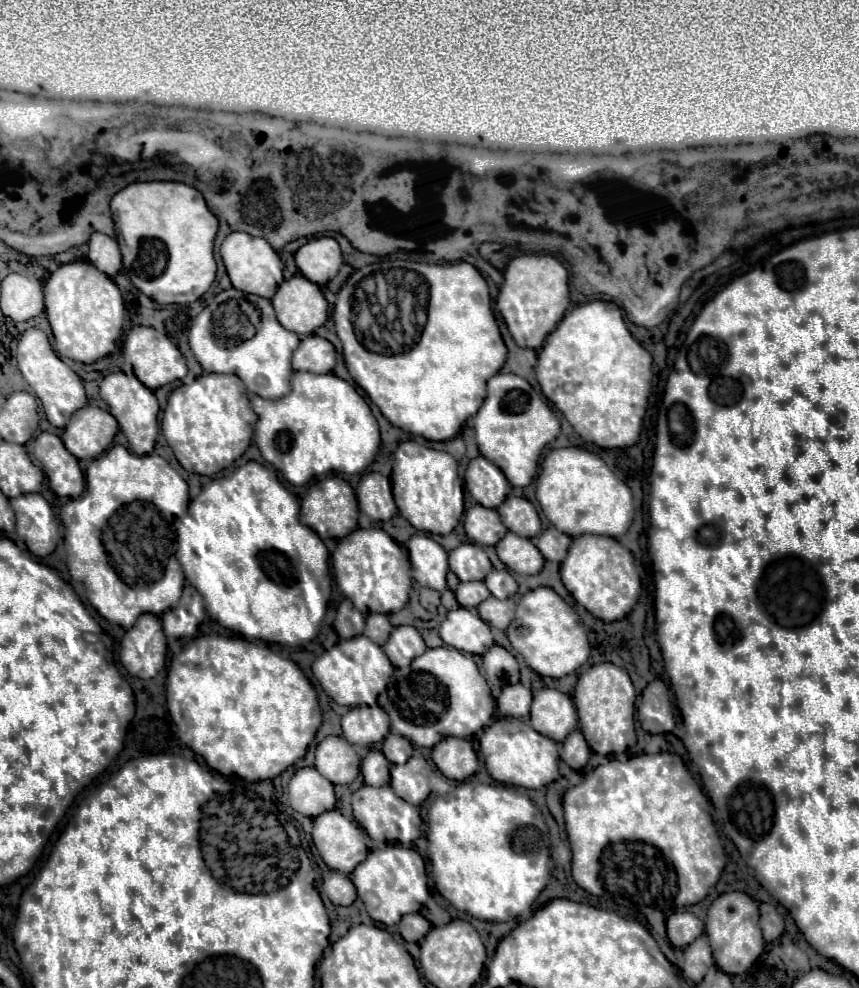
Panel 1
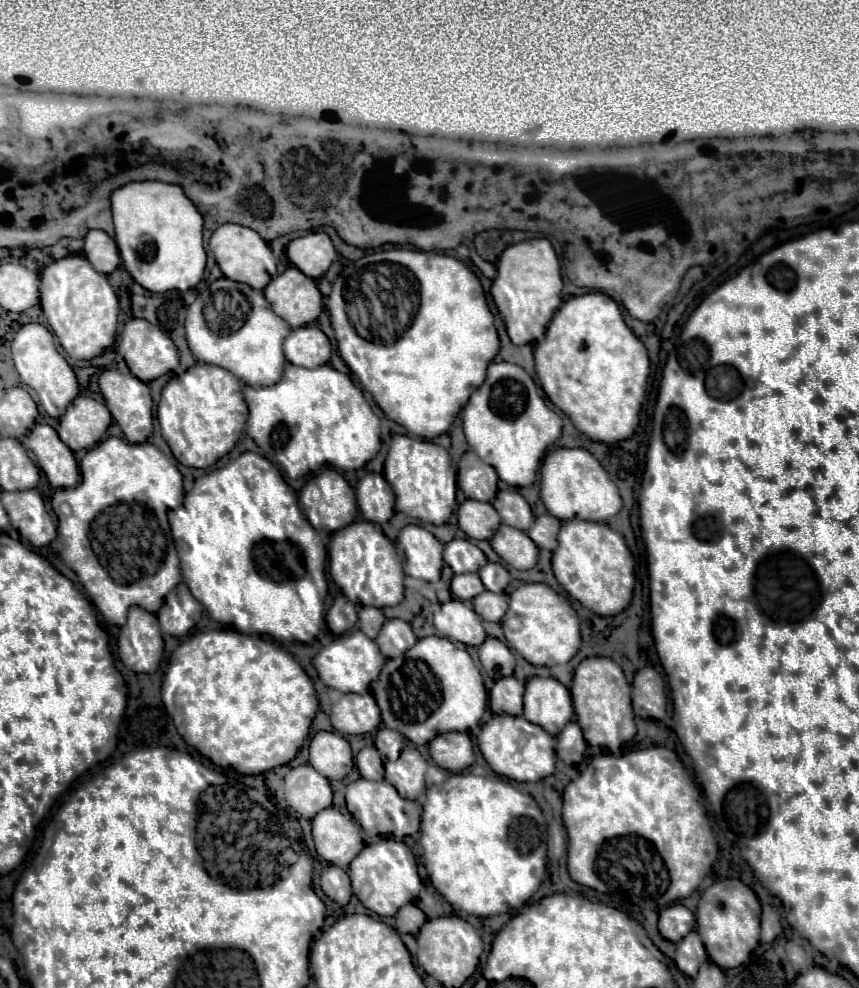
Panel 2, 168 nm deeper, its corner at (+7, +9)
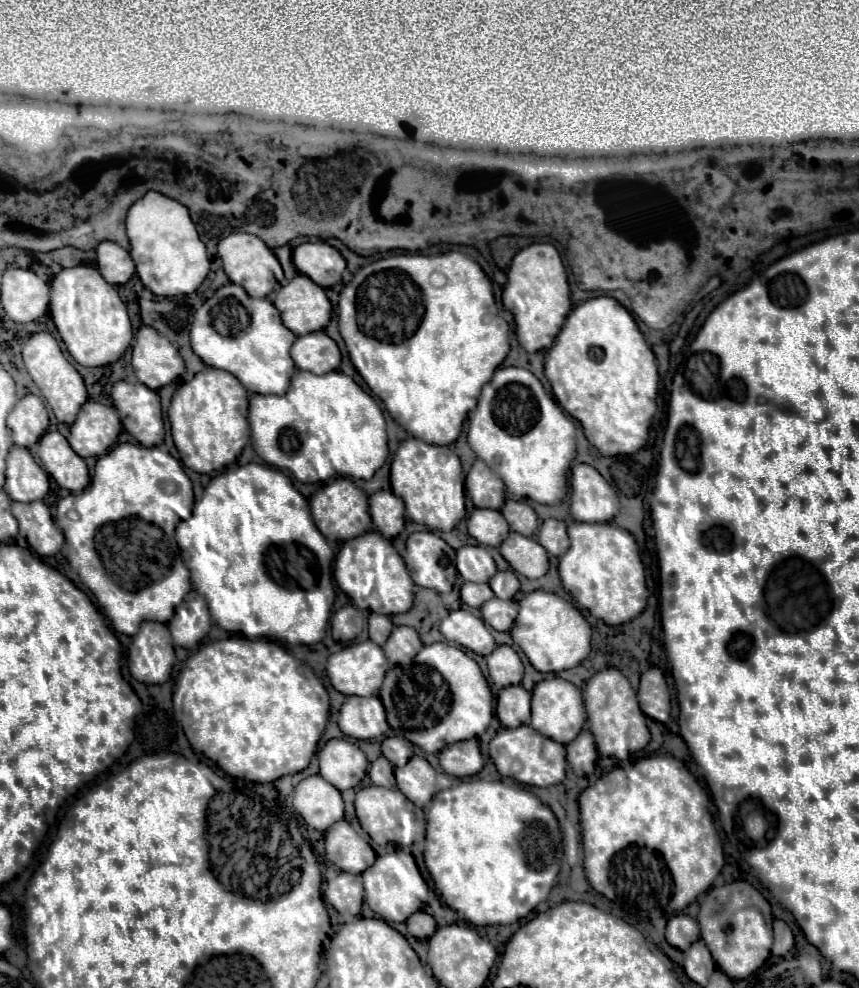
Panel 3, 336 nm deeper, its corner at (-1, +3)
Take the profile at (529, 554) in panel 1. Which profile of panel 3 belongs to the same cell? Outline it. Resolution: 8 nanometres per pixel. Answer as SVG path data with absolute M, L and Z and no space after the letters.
M509 532L499 552L517 574L527 578L541 578L549 570L549 556L545 548L541 548L541 544L533 538L521 536L517 532Z

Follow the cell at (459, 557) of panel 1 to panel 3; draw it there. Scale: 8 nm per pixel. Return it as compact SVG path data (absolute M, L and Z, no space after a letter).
M463 546L457 550L457 570L467 582L487 582L495 572L495 562L483 546Z

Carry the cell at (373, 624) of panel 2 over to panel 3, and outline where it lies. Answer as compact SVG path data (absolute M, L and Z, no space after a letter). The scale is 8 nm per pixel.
M371 614L369 616L369 638L375 644L383 646L385 640L389 638L391 630L393 630L393 622L391 622L389 616L381 616L381 614Z

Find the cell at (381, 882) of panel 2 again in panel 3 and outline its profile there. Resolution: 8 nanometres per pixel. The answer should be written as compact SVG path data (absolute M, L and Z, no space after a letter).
M403 850L377 856L375 864L369 866L361 876L365 884L365 902L377 916L381 916L387 922L405 922L413 912L417 912L427 902L430 893L415 864L415 858Z

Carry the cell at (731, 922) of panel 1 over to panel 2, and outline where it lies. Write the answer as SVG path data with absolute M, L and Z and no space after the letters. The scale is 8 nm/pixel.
M719 880L711 884L697 906L697 932L707 948L709 958L723 970L741 966L759 944L761 904L755 892L741 880Z

